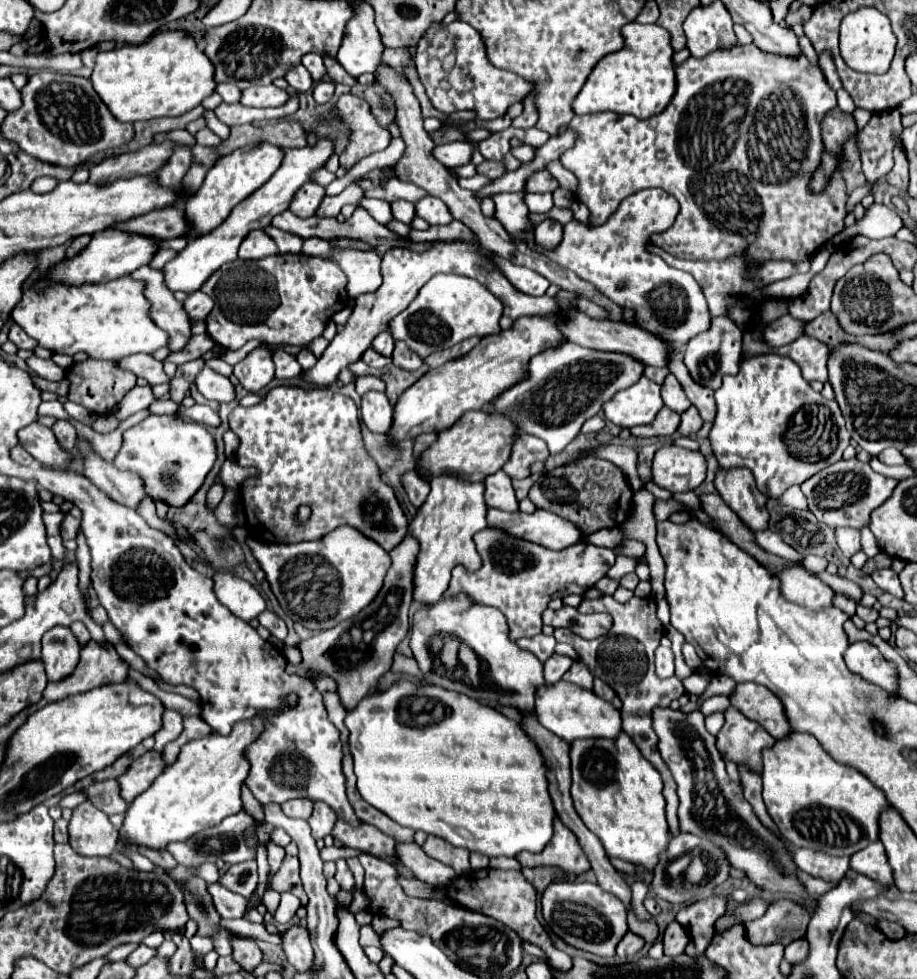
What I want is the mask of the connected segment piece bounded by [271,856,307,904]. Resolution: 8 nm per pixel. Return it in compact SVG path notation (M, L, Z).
M287 856L283 866L279 868L279 872L275 874L273 882L271 882L273 890L289 890L291 894L295 894L301 904L307 904L307 896L303 892L301 886L301 878L299 878L299 858L297 856Z

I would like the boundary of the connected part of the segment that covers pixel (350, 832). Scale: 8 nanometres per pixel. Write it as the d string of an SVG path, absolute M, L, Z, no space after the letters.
M337 820L331 836L337 838L339 844L343 844L343 846L349 846L349 848L373 854L379 860L391 862L399 870L399 876L403 876L405 880L415 880L415 876L409 872L409 868L405 868L397 860L395 850L393 850L393 838L389 838L387 834L381 834L381 830L377 830L375 826L371 826L367 822L359 822L359 826L351 826L345 820Z

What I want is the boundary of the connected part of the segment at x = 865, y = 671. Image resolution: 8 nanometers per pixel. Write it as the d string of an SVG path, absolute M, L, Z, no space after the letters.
M867 640L851 642L843 656L845 656L847 668L851 672L859 674L867 682L873 682L873 684L885 688L891 694L897 694L895 664L885 662L885 658L879 654L879 650L871 642L867 642Z

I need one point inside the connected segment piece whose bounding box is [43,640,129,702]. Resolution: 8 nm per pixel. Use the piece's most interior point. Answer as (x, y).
(99, 665)

